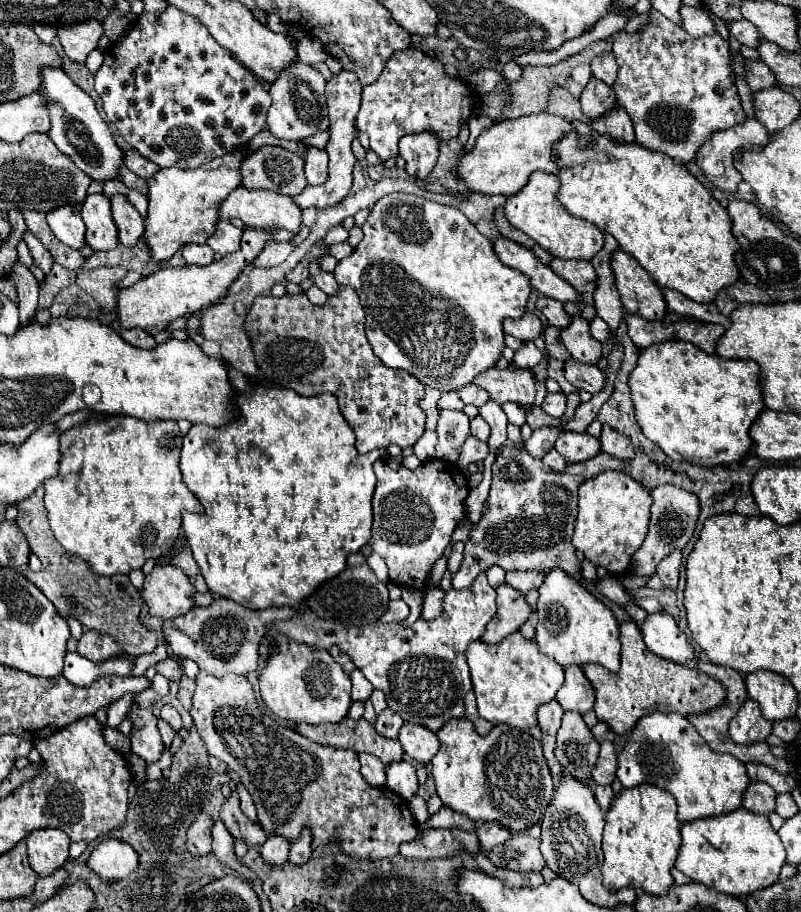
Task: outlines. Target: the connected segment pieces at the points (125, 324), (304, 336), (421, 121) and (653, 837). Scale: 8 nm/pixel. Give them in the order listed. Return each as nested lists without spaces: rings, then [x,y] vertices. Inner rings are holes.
[[[245,228],[239,252],[227,254],[227,256],[223,256],[219,260],[213,260],[207,266],[161,268],[161,270],[153,272],[151,276],[141,278],[131,288],[119,290],[119,294],[117,294],[117,310],[115,310],[115,314],[117,314],[115,324],[121,330],[141,328],[143,332],[155,334],[155,332],[167,330],[169,322],[173,322],[173,320],[177,320],[177,318],[181,318],[185,314],[201,312],[201,310],[209,308],[211,304],[221,302],[225,298],[227,288],[231,286],[231,282],[243,272],[245,264],[251,264],[255,260],[255,256],[263,250],[267,240],[271,240],[269,232]]]
[[[341,286],[335,296],[329,298],[325,306],[315,306],[309,302],[305,294],[285,294],[281,298],[275,296],[259,296],[251,306],[247,316],[247,332],[253,342],[253,352],[257,358],[259,370],[265,378],[281,388],[291,388],[303,396],[317,396],[323,392],[333,394],[339,400],[339,408],[345,420],[351,424],[357,436],[359,454],[371,452],[375,448],[387,448],[389,444],[397,444],[399,448],[413,446],[425,432],[425,416],[419,408],[419,400],[423,398],[425,386],[415,380],[409,372],[387,368],[367,344],[365,338],[365,312],[359,302],[359,296],[353,288]]]
[[[407,48],[389,58],[381,76],[373,84],[363,86],[357,128],[369,136],[371,150],[377,152],[381,160],[389,160],[397,156],[397,142],[405,134],[431,132],[441,142],[455,138],[475,112],[477,100],[475,90],[465,80],[451,78],[445,72],[443,62],[417,48]]]
[[[639,784],[635,788],[621,790],[605,814],[605,862],[601,868],[603,886],[609,892],[633,888],[653,896],[665,896],[673,886],[671,868],[681,846],[679,828],[681,822],[677,820],[677,802],[669,792],[655,788],[653,784]]]

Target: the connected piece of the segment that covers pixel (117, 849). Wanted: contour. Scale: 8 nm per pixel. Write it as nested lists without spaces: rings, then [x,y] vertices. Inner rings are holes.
[[[103,840],[89,856],[89,868],[93,868],[103,880],[115,882],[137,868],[137,852],[121,840]]]

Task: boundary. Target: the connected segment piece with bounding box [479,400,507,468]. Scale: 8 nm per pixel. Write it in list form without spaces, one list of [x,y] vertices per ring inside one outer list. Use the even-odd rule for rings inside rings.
[[[493,400],[485,402],[479,410],[481,410],[483,420],[491,426],[491,438],[489,438],[489,448],[491,448],[491,452],[489,452],[489,456],[485,458],[485,468],[487,468],[487,466],[491,466],[493,460],[495,460],[495,450],[497,450],[501,444],[505,444],[505,440],[507,440],[507,432],[505,432],[507,416],[505,416],[503,408],[501,408],[499,404],[495,404]]]

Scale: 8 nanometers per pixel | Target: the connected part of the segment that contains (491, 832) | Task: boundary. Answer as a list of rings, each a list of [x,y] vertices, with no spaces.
[[[477,824],[477,830],[475,830],[477,838],[479,838],[479,850],[483,854],[491,852],[497,844],[503,844],[507,838],[511,838],[511,832],[507,832],[505,828],[499,828],[499,824]]]

